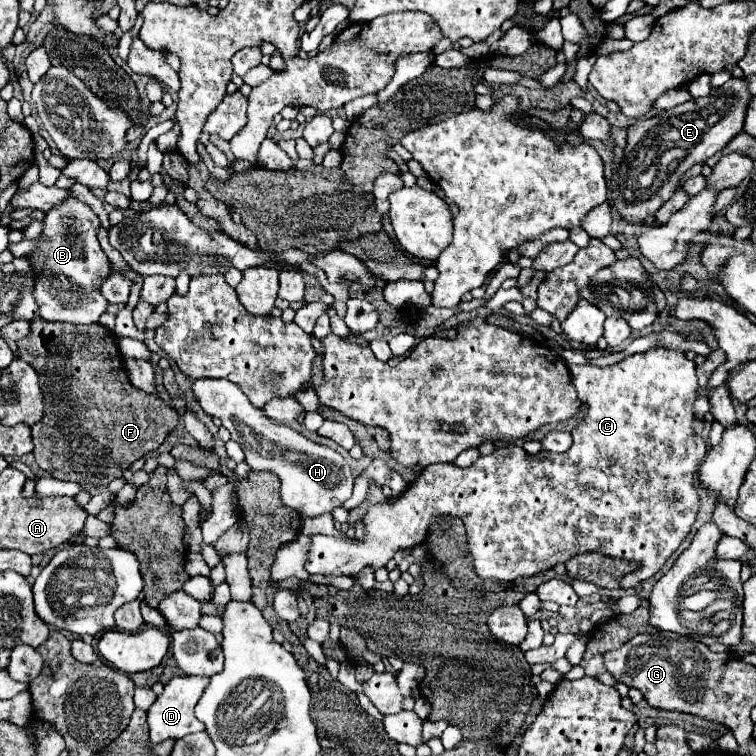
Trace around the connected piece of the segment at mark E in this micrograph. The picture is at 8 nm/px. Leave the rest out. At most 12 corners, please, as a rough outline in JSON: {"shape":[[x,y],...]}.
{"shape":[[731,77],[627,127],[619,217],[643,225],[695,163],[743,131]]}

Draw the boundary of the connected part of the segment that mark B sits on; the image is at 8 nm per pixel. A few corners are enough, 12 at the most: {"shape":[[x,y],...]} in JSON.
{"shape":[[73,195],[31,253],[45,321],[97,323],[109,275],[97,215]]}

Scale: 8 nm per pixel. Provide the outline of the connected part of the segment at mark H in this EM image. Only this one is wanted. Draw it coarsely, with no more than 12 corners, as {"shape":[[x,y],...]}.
{"shape":[[195,379],[251,469],[301,517],[351,497],[343,455],[273,423],[227,379]]}

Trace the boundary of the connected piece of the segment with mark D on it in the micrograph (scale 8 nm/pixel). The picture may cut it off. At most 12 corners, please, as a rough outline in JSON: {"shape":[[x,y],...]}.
{"shape":[[173,677],[147,713],[153,743],[203,731],[207,677]]}

